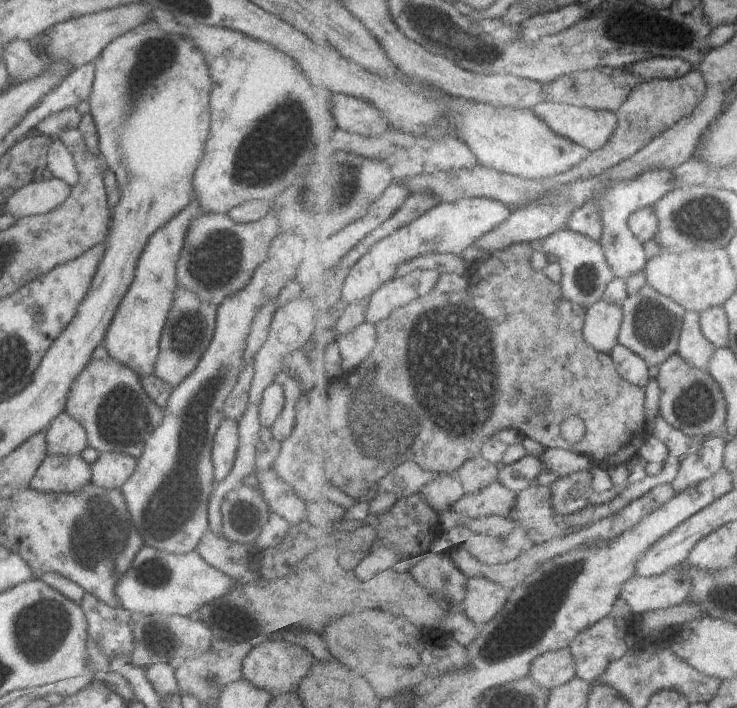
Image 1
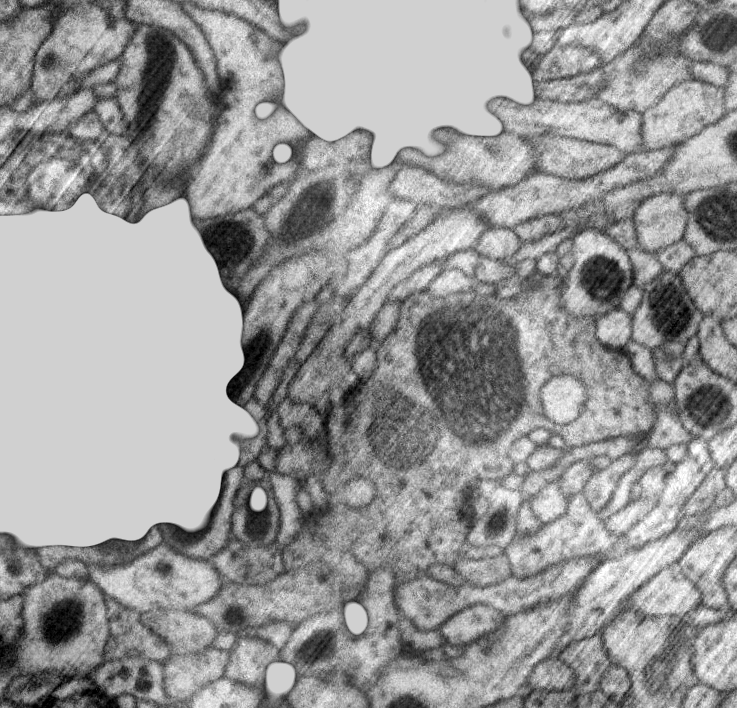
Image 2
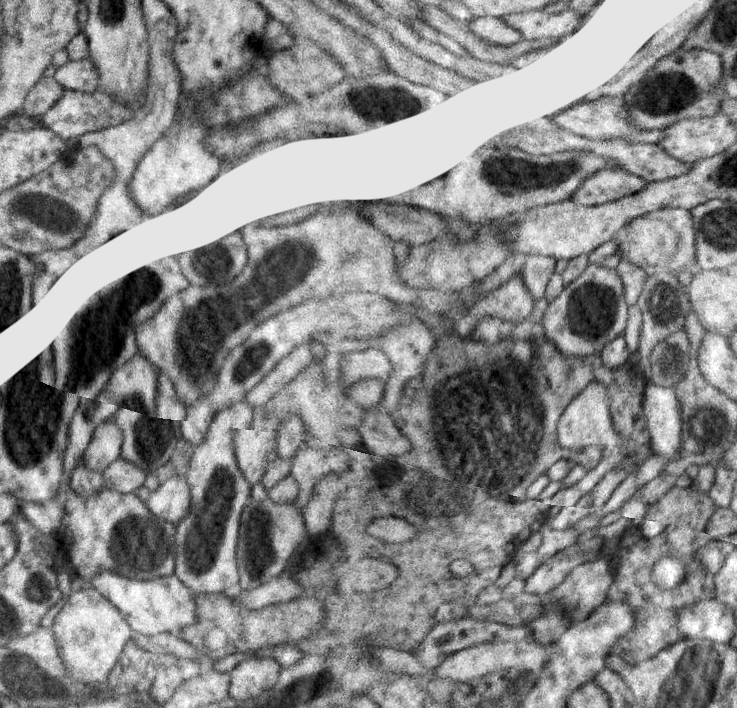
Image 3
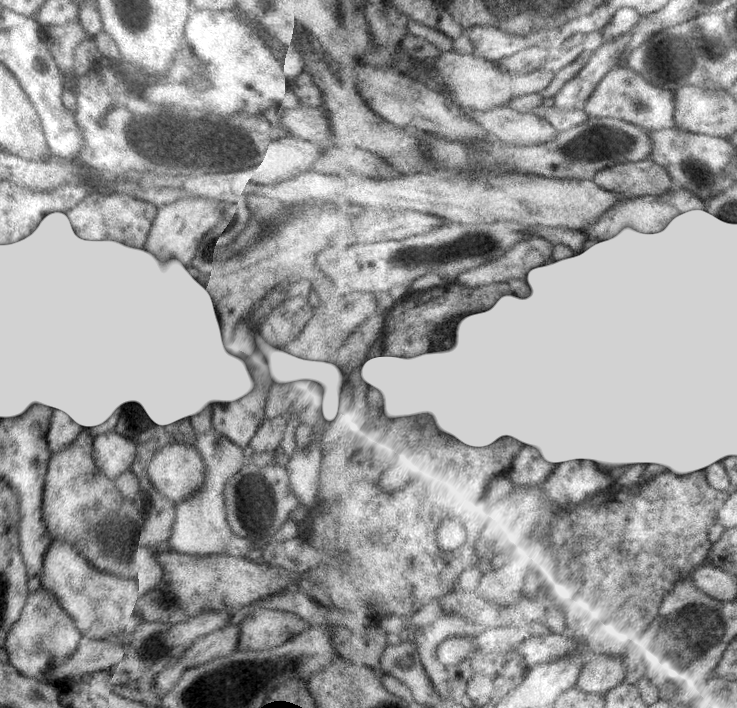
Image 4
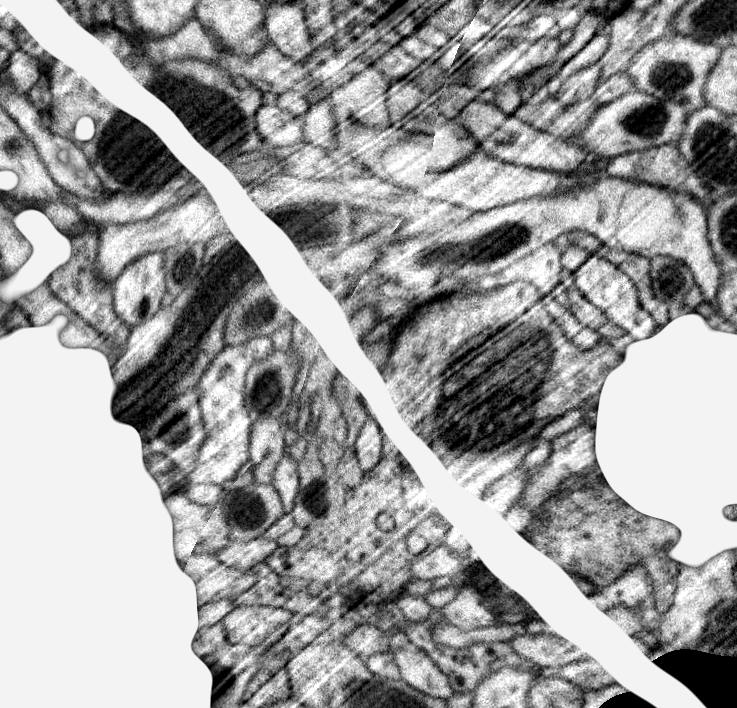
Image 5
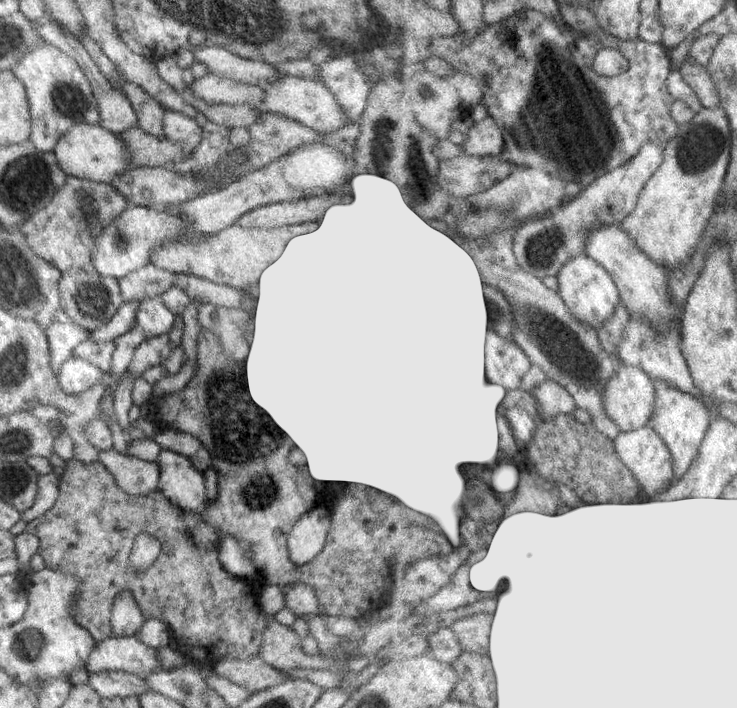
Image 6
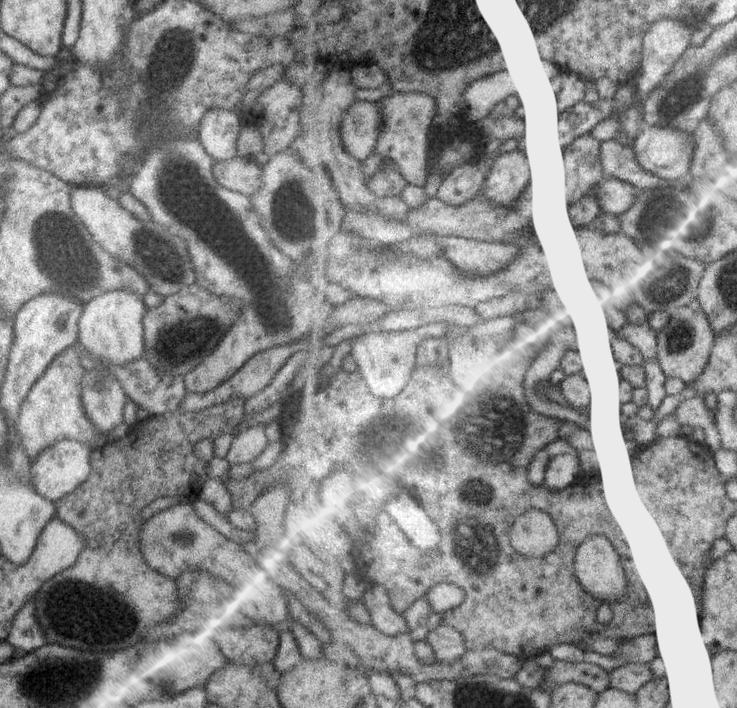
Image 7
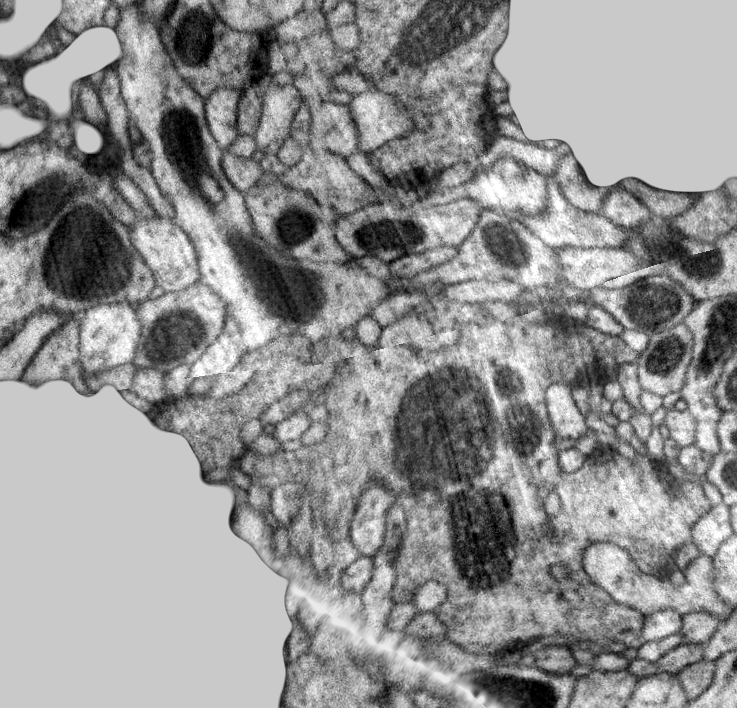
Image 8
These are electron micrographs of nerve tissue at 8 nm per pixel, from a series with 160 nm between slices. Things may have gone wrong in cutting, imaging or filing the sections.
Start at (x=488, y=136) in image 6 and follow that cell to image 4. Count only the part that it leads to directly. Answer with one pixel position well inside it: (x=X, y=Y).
(x=305, y=123)

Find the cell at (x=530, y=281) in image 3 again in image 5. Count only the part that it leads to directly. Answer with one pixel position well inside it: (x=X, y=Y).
(x=544, y=268)

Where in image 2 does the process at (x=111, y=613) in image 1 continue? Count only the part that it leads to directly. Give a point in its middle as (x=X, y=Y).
(x=128, y=637)

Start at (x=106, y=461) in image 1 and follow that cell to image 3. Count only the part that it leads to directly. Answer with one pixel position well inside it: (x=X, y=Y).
(x=171, y=500)

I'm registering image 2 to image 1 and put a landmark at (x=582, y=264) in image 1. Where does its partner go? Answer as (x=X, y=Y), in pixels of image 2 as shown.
(x=599, y=259)

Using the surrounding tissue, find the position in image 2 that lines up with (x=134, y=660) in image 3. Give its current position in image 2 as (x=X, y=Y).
(x=116, y=638)

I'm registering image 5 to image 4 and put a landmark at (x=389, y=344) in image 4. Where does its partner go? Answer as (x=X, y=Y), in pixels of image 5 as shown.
(x=392, y=359)

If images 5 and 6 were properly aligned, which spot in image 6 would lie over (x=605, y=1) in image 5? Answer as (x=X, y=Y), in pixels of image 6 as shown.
(x=143, y=25)

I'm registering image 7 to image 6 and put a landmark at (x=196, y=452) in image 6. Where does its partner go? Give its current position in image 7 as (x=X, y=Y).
(x=542, y=446)

